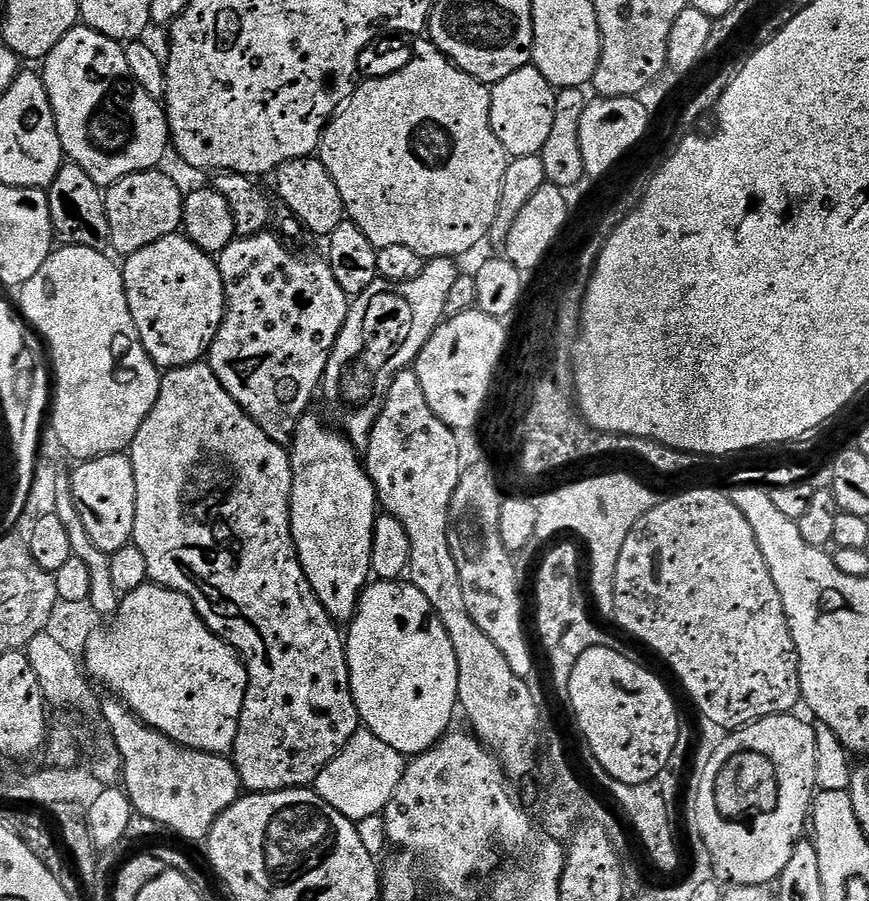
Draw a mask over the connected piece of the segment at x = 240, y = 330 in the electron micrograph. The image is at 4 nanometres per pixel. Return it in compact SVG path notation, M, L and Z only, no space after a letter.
M265 230L256 236L242 236L230 241L225 248L218 254L218 263L220 273L222 274L222 282L224 283L224 317L222 318L222 326L218 330L218 334L214 338L211 348L208 349L206 357L207 363L212 365L214 374L218 378L218 382L222 382L222 386L234 398L234 402L238 402L238 406L242 406L242 410L246 410L246 414L259 428L265 432L267 436L274 442L285 446L291 445L292 439L295 437L295 428L299 424L299 420L305 416L313 406L312 399L317 399L318 393L322 388L324 371L328 365L330 354L336 345L338 334L342 330L342 326L348 317L348 305L350 297L342 290L342 286L338 286L338 282L334 282L334 270L330 270L327 259L320 260L303 260L303 255L297 254L291 248L280 240L279 236L271 231Z

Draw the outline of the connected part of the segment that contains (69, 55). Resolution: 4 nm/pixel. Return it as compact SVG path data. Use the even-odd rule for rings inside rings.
M77 26L72 28L66 34L66 38L62 38L62 42L58 42L58 46L54 46L54 50L50 50L50 54L45 56L42 61L42 75L44 85L46 86L46 94L50 98L50 106L56 119L58 138L64 147L64 155L71 163L82 166L82 170L86 170L86 174L90 174L90 178L94 178L94 182L101 186L116 184L119 180L126 178L130 174L153 171L159 165L156 163L163 158L164 151L169 151L170 148L168 114L164 110L164 105L157 97L146 94L146 90L142 90L142 86L138 86L138 82L134 82L134 78L130 74L130 66L126 66L124 49L125 45L121 41L111 40L106 34L102 34L93 28Z

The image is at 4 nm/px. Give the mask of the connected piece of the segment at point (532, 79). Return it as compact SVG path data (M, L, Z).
M530 63L514 70L514 74L506 74L497 84L491 85L490 91L490 126L502 142L502 146L508 151L509 157L513 156L538 156L542 146L546 146L546 138L550 135L550 129L554 127L554 102L557 89L552 83L536 69L535 64Z

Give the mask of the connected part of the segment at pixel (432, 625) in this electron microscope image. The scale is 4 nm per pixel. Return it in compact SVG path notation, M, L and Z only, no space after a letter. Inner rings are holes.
M403 579L376 580L369 583L360 593L360 602L356 606L356 614L347 625L346 651L352 697L354 698L354 706L360 715L361 725L369 728L378 738L382 738L382 742L386 742L386 746L394 746L394 750L398 750L405 758L421 756L424 752L435 748L436 743L444 737L445 732L453 727L452 715L457 715L458 712L456 698L458 694L458 658L454 658L454 646L450 646L450 634L446 634L442 622L430 606L430 602L426 602L426 594L422 594L422 590L418 590L411 582L405 582Z

